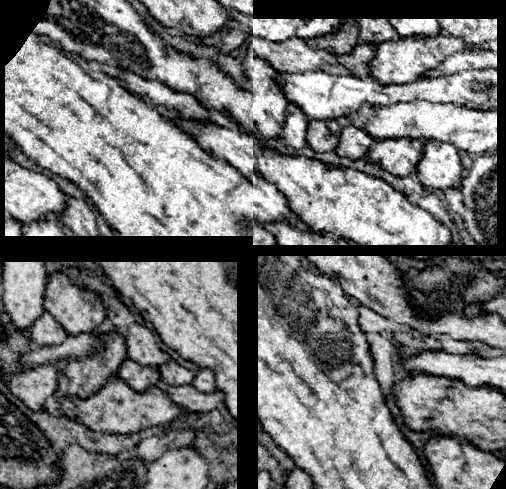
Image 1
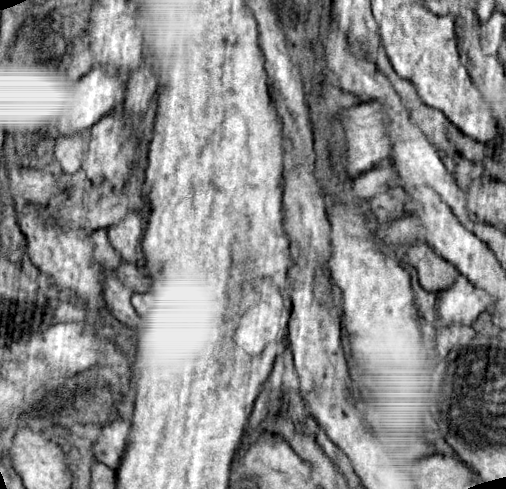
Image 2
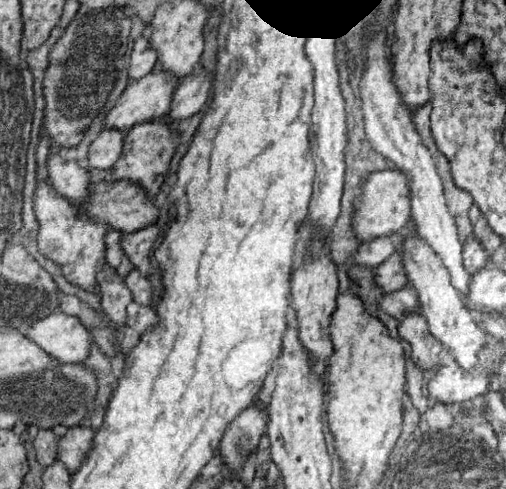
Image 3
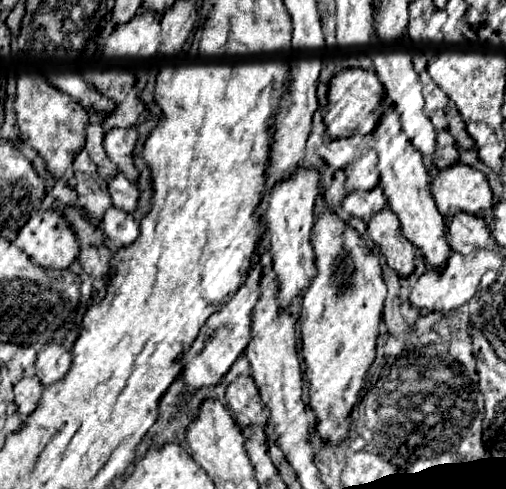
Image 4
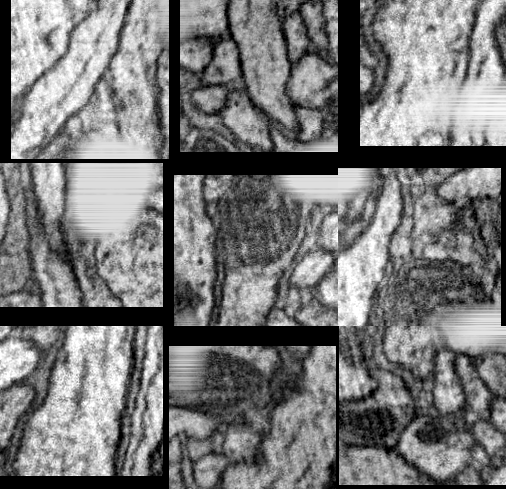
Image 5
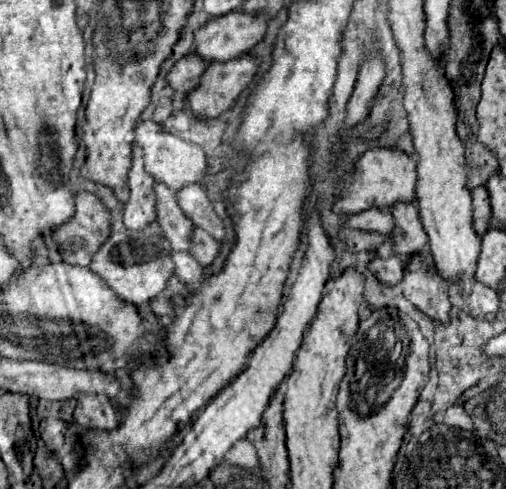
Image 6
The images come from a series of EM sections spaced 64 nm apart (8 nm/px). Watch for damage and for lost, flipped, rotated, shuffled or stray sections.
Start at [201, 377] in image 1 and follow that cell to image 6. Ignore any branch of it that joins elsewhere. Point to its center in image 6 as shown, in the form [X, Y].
[188, 268]

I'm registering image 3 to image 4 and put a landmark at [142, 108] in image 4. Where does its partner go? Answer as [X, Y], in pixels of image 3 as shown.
[163, 210]

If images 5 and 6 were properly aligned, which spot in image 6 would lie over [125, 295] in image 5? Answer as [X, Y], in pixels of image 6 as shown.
[503, 158]

